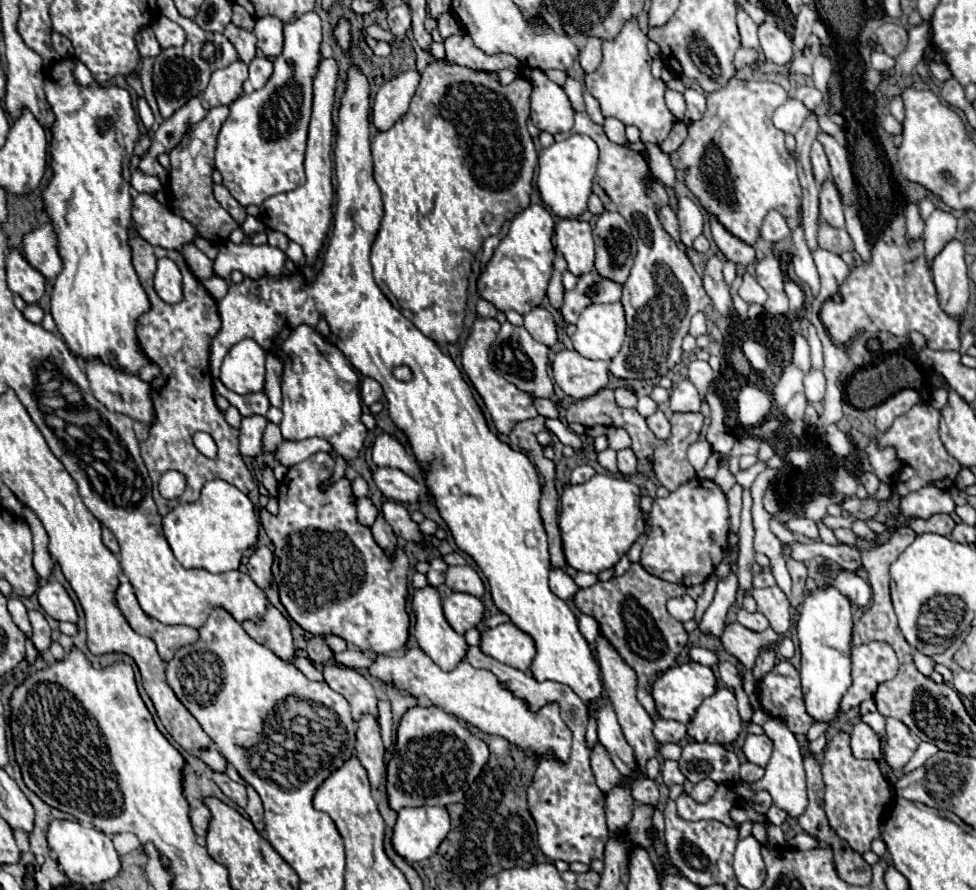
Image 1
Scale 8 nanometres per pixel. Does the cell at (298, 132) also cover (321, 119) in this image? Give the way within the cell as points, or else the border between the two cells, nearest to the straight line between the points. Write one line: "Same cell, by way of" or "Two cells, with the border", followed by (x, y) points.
Two cells, with the border (298, 187), (305, 183), (305, 169), (303, 164), (305, 161), (308, 131), (312, 116), (313, 84), (314, 77), (316, 77), (317, 70), (320, 65)

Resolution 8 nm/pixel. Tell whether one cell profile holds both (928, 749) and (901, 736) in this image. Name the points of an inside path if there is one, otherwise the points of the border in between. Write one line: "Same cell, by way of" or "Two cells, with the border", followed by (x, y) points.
Two cells, with the border (898, 773), (900, 772), (900, 769), (906, 763), (908, 763), (908, 761), (910, 761), (910, 759), (914, 756), (914, 753), (918, 750), (921, 741)

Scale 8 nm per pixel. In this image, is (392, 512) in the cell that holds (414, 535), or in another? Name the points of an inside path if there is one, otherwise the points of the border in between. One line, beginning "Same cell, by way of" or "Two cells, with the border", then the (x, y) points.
Same cell, by way of (405, 517)

